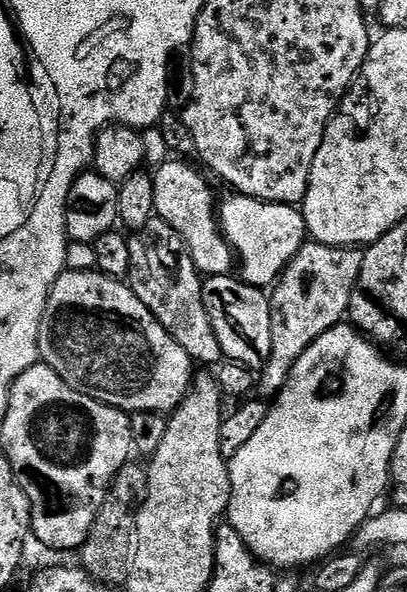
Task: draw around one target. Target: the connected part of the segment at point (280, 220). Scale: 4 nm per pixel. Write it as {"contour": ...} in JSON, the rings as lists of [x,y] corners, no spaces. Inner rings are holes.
{"contour":[[[242,196],[230,197],[224,202],[222,199],[217,210],[217,217],[219,229],[222,230],[224,238],[227,239],[227,243],[230,244],[237,259],[238,273],[243,281],[251,286],[274,287],[275,283],[279,281],[280,274],[293,260],[293,256],[297,256],[297,252],[303,247],[304,242],[308,241],[309,235],[303,215],[296,207],[282,206],[279,202],[258,202],[255,198]]]}

